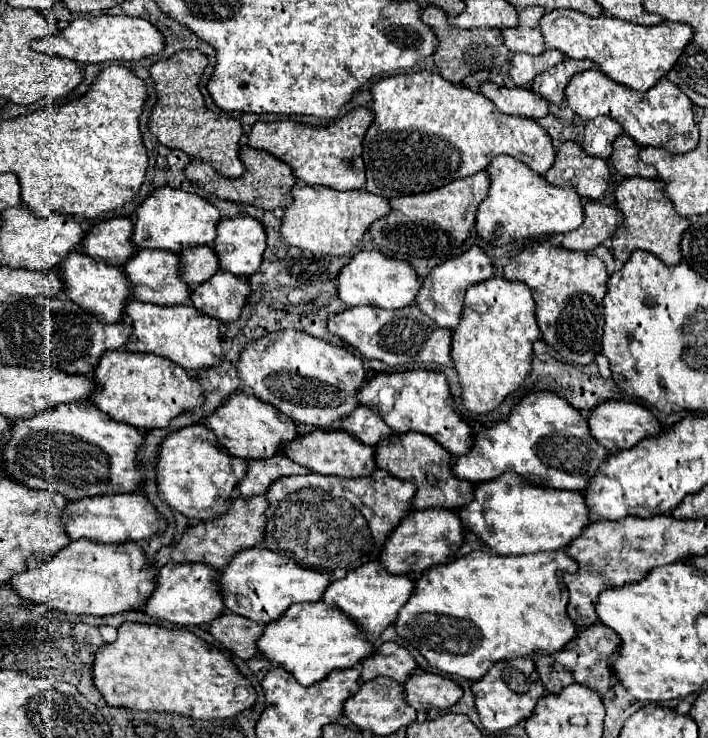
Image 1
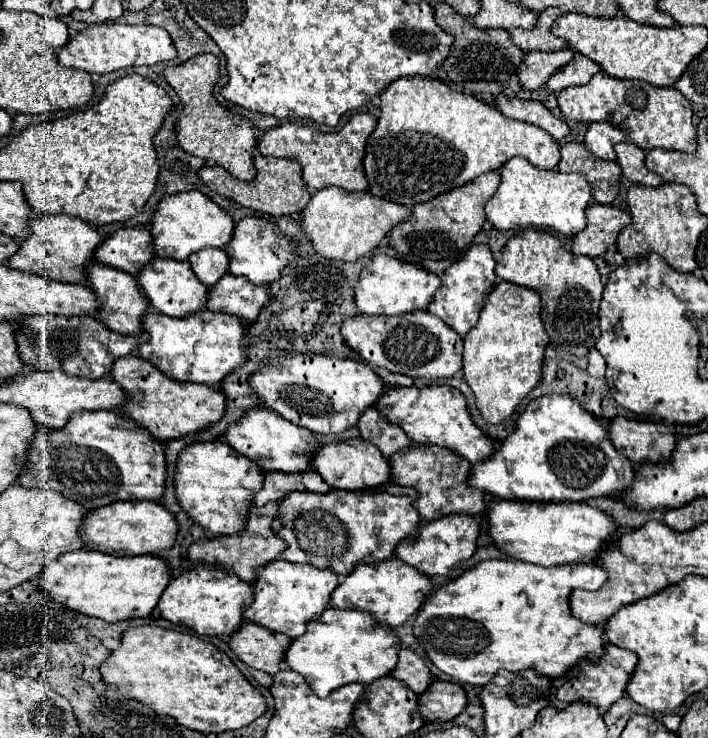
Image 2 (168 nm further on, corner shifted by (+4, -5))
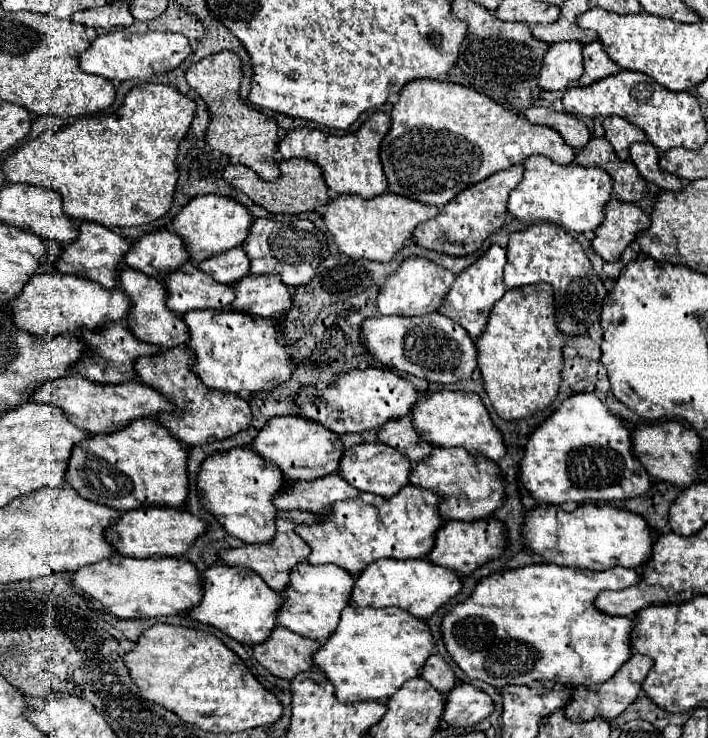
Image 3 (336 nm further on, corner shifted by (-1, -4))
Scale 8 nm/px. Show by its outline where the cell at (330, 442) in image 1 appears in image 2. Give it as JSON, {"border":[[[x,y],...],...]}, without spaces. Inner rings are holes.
{"border":[[[362,439],[362,447],[354,447],[350,443],[324,445],[322,449],[316,451],[312,469],[316,469],[332,489],[372,489],[386,485],[392,479],[390,461],[380,453],[376,445],[364,439]]]}

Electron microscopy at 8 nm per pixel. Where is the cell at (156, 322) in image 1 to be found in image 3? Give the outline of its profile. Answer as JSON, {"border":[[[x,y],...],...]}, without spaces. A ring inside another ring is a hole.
{"border":[[[193,310],[181,318],[189,328],[185,346],[195,354],[191,370],[205,386],[249,398],[255,392],[273,390],[279,382],[289,380],[293,370],[291,356],[287,354],[287,348],[277,342],[279,332],[275,320],[235,310]]]}

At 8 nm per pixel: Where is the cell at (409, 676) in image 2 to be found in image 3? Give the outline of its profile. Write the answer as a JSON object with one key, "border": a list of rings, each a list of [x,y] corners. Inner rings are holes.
{"border":[[[431,654],[427,658],[427,662],[421,670],[421,678],[427,680],[429,684],[433,684],[433,688],[441,694],[449,692],[457,684],[453,670],[445,664],[445,660],[439,654]]]}

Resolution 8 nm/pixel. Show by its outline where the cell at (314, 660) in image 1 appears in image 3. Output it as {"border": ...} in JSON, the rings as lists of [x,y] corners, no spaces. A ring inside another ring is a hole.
{"border":[[[345,606],[337,630],[319,646],[311,660],[335,686],[337,700],[385,702],[407,680],[419,676],[429,654],[433,654],[433,636],[423,620],[399,608]]]}

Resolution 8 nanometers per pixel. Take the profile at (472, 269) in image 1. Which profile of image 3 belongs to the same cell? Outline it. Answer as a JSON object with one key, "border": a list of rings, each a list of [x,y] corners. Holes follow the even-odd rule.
{"border":[[[493,244],[475,264],[471,264],[469,268],[465,268],[453,282],[451,290],[447,292],[439,312],[447,318],[451,318],[453,322],[461,324],[473,338],[477,338],[489,318],[489,312],[493,308],[493,304],[505,294],[505,284],[503,284],[503,266],[505,266],[507,258],[505,258],[505,248]]]}

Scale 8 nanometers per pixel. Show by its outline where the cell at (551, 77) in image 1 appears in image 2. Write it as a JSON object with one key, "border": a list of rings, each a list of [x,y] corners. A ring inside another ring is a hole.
{"border":[[[576,53],[574,59],[568,65],[564,65],[560,71],[556,71],[546,85],[552,91],[562,91],[568,85],[574,85],[574,87],[586,85],[592,79],[592,75],[596,75],[598,71],[602,71],[598,63],[584,57],[582,53]]]}

